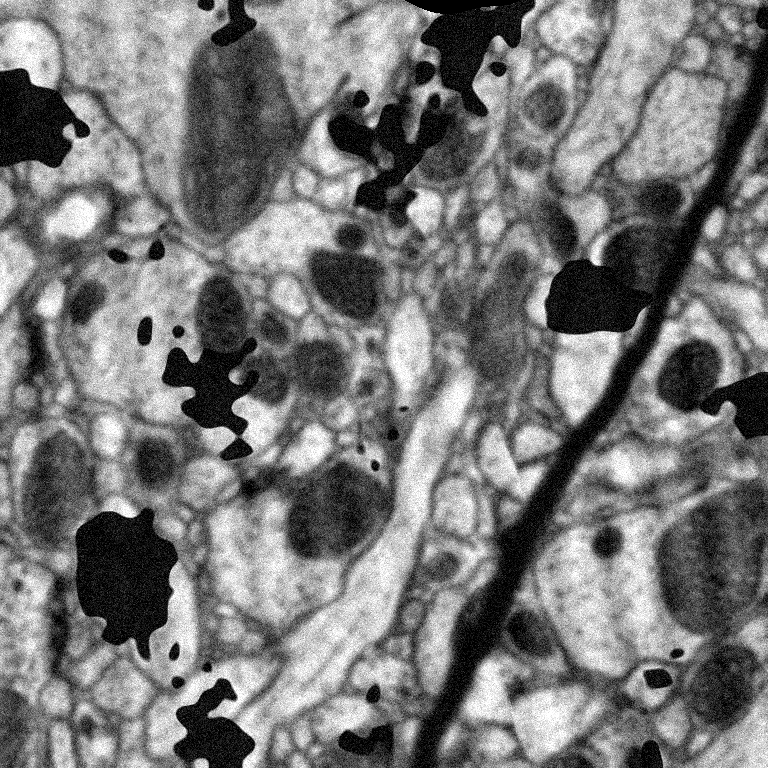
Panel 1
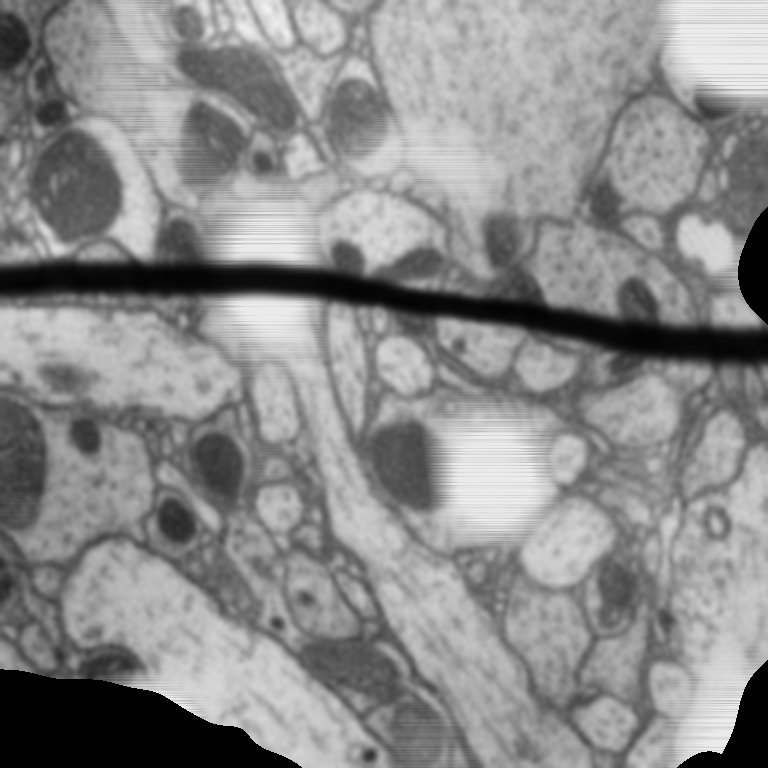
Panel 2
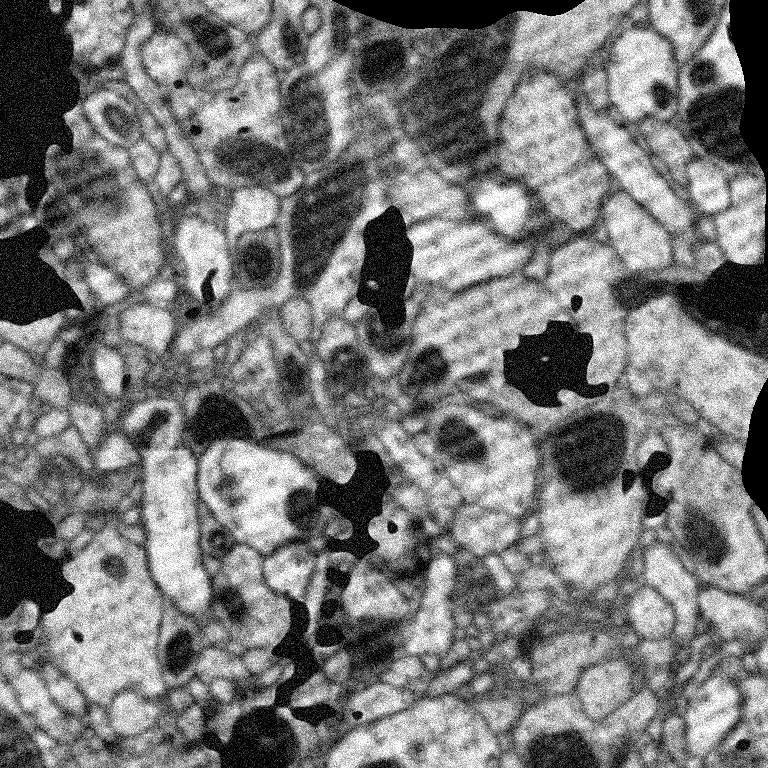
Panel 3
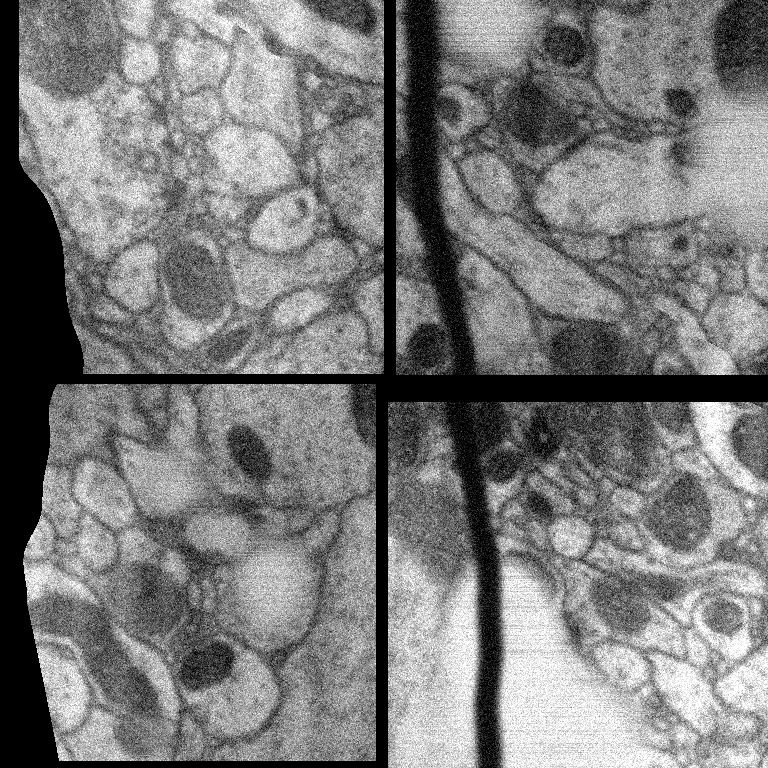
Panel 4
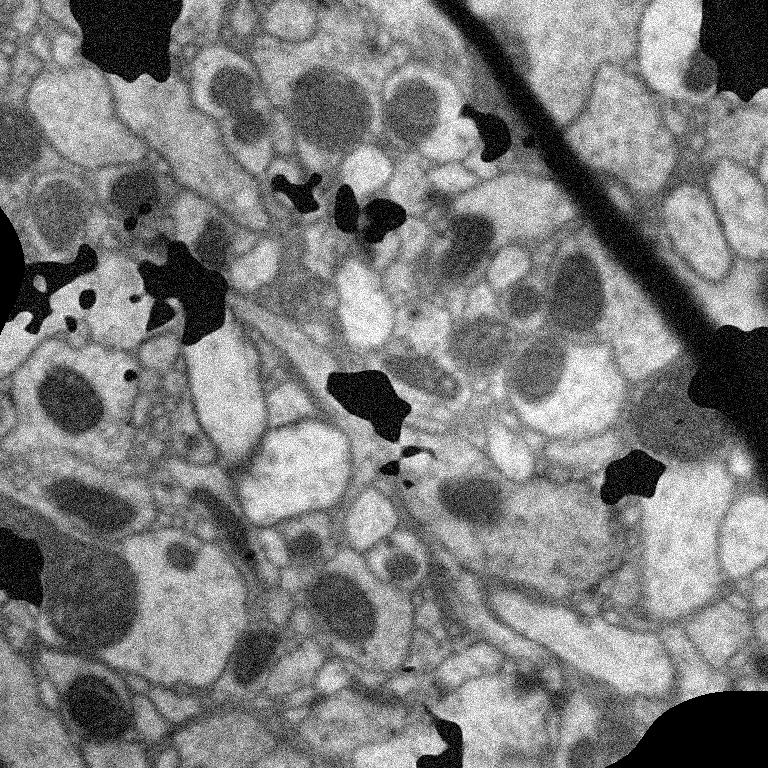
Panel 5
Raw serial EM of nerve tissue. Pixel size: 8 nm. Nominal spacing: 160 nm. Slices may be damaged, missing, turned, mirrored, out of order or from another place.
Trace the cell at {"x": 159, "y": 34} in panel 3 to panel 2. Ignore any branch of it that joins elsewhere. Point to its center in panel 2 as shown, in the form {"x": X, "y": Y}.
{"x": 318, "y": 25}

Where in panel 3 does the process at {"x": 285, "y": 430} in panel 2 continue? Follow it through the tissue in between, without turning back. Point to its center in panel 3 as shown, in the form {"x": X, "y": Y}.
{"x": 288, "y": 571}

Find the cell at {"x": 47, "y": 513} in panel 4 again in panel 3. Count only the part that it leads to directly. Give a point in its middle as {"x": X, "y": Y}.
{"x": 741, "y": 228}

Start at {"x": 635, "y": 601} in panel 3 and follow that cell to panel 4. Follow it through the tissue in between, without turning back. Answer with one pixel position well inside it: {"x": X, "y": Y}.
{"x": 247, "y": 162}

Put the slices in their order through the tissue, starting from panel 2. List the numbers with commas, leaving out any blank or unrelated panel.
2, 4, 1, 5, 3

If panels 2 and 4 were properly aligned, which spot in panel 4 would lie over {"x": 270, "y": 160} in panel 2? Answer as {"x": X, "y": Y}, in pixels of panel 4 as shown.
{"x": 618, "y": 521}

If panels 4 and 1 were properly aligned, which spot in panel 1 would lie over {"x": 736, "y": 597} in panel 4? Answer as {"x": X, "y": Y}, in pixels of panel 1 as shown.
{"x": 582, "y": 113}

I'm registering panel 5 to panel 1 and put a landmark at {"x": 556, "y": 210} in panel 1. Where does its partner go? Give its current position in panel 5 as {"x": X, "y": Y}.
{"x": 214, "y": 190}

